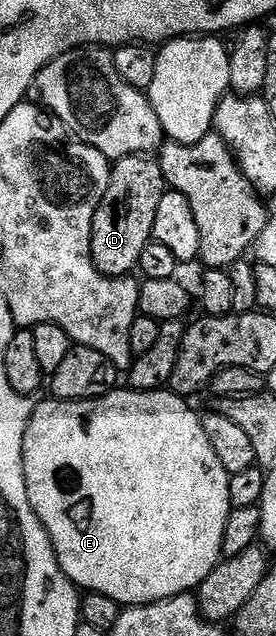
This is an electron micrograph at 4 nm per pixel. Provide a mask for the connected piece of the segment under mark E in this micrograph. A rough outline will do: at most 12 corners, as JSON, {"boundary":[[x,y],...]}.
{"boundary":[[183,396],[39,402],[28,501],[126,607],[201,587],[230,475]]}

